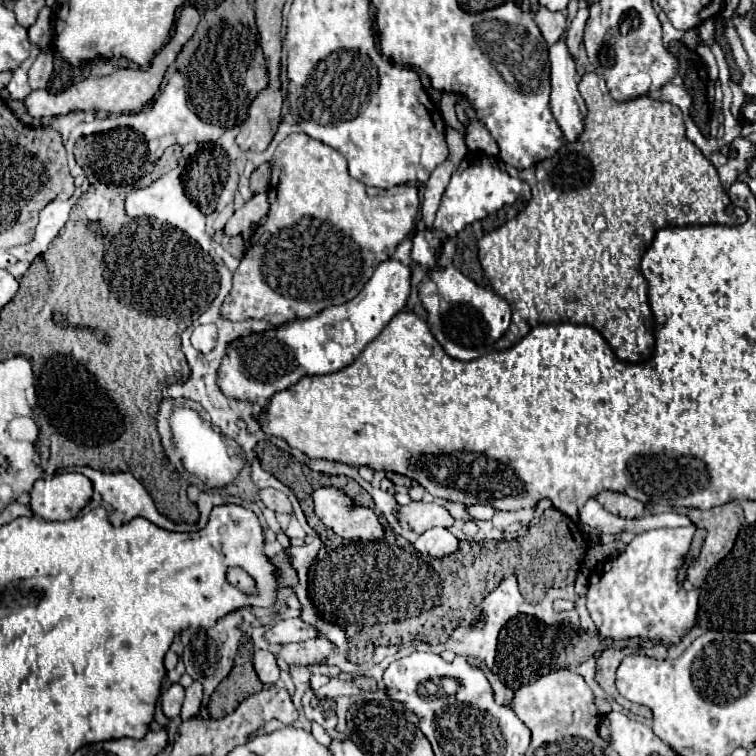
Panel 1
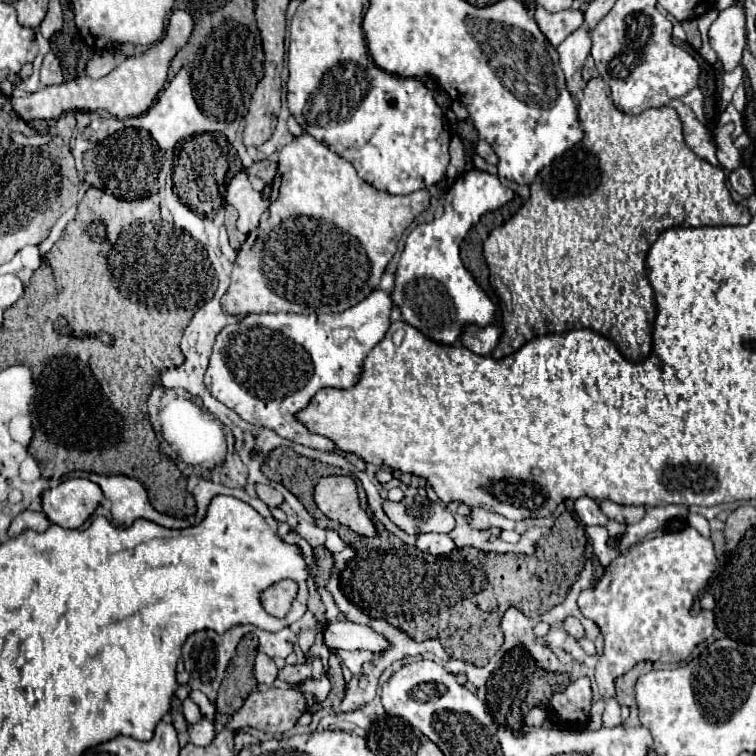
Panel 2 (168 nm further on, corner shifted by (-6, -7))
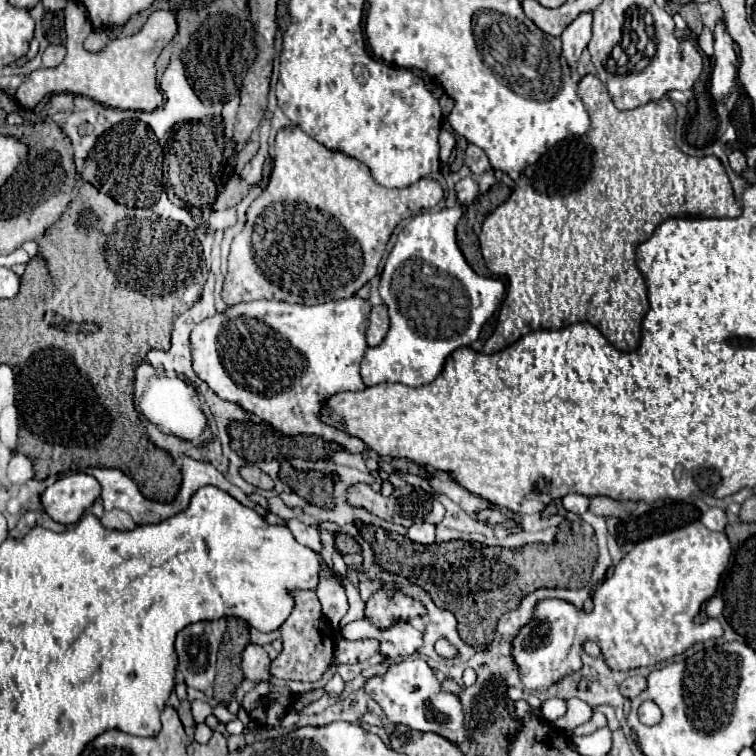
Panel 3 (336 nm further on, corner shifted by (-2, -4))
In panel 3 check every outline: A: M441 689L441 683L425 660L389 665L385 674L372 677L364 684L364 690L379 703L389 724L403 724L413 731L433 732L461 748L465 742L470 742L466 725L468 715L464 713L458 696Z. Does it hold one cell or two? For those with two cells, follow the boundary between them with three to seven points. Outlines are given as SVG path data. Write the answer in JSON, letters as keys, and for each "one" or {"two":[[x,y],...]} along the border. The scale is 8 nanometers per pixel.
{"A":"one"}

